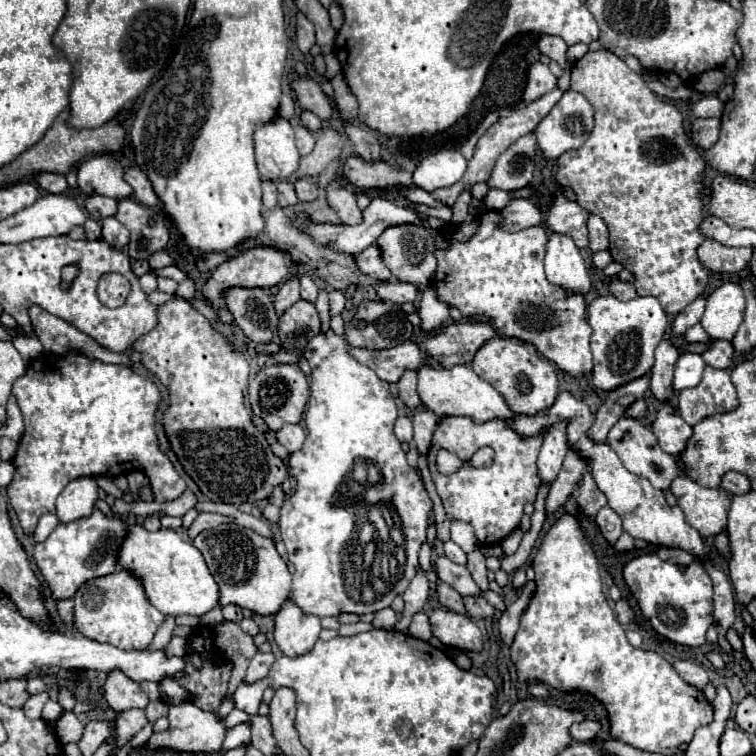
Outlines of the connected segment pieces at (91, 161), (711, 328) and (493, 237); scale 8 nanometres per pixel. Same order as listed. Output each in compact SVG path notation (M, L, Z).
M110 154L91 156L78 168L78 186L84 194L102 194L114 200L128 198L132 188L124 182L124 168Z
M722 284L708 296L700 324L710 338L732 340L744 320L744 306L746 302L740 284Z
M498 212L480 216L478 234L468 242L450 242L448 250L438 250L438 270L434 288L440 300L456 306L464 318L494 322L494 326L512 338L534 344L550 362L570 376L592 372L590 336L584 296L566 296L562 288L552 286L544 276L544 248L548 242L544 226L532 226L520 232L504 232L498 226Z

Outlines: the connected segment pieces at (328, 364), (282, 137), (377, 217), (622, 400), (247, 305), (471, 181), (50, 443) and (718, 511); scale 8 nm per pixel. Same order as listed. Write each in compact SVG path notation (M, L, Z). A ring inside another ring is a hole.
M332 330L328 332L318 332L310 342L308 346L304 348L304 358L308 360L312 372L310 372L310 402L304 410L304 424L306 424L306 442L302 446L302 450L294 452L288 460L288 470L296 476L298 480L298 486L296 486L296 492L290 500L284 502L282 506L282 512L280 512L280 520L278 520L278 526L280 526L280 534L282 534L282 540L286 544L286 550L288 550L288 560L294 564L294 580L292 580L292 602L304 612L304 614L312 614L312 616L318 616L318 618L324 618L324 616L340 616L344 612L350 612L350 614L374 614L386 606L392 604L394 596L402 594L406 590L406 586L410 584L410 580L414 578L416 574L416 566L418 566L418 550L420 550L420 544L422 540L426 540L426 524L428 524L428 512L432 510L432 500L430 496L426 494L424 490L424 484L422 484L422 478L416 474L414 468L408 466L406 462L406 454L402 452L400 448L400 442L398 438L394 436L394 422L398 418L398 410L396 410L396 404L394 404L394 398L390 396L390 390L388 390L388 384L382 382L370 368L362 366L352 354L350 354L350 344L346 344L346 340L338 334L334 334ZM362 500L366 504L378 504L378 502L392 502L400 520L402 520L402 532L404 532L404 538L406 538L406 566L404 566L404 574L400 580L390 580L390 586L386 586L384 580L374 580L374 562L362 562L362 542L358 538L358 512L360 512L360 504Z
M286 118L262 124L254 132L258 170L264 180L286 180L298 170L300 154L294 144L294 132Z
M374 198L370 202L370 206L362 212L364 214L364 222L350 228L350 226L328 226L328 224L306 224L308 220L306 218L294 218L294 226L302 228L304 232L308 232L316 242L320 244L328 244L332 246L334 250L340 250L340 252L348 252L348 254L360 254L362 250L366 250L368 246L376 244L376 240L380 238L380 234L390 228L390 226L402 226L402 224L414 224L414 226L422 226L422 214L412 210L412 208L406 208L406 206L400 206L400 204L394 204L386 198Z
M642 376L642 380L632 380L630 384L618 386L616 390L612 390L606 398L606 402L598 408L596 412L596 420L590 426L590 430L586 432L586 436L592 442L606 442L606 436L610 432L610 428L622 418L624 410L638 398L642 398L650 386L650 376Z
M230 288L226 306L234 322L256 344L272 342L278 330L278 314L272 304L272 294L266 288Z
M554 88L554 90L548 92L546 96L534 100L534 102L522 106L522 108L516 108L516 110L514 110L512 114L508 114L506 118L500 118L500 120L498 120L496 124L492 124L492 126L486 130L486 134L478 140L476 150L474 150L474 156L472 156L472 160L468 162L468 170L466 170L466 174L462 176L462 180L458 180L458 182L456 182L454 186L450 186L450 188L434 190L434 192L430 192L430 194L432 194L436 200L442 200L446 206L454 206L456 198L458 198L464 190L472 190L472 186L474 186L476 182L486 182L486 180L488 180L490 170L492 170L492 166L494 166L494 160L496 160L510 144L514 144L514 140L518 140L518 138L524 136L524 134L534 132L534 128L538 126L538 122L558 104L560 98L562 98L560 88Z
M70 350L62 356L44 352L42 356L30 360L24 376L20 376L12 394L16 396L18 408L24 416L24 434L18 442L16 454L12 458L14 478L6 486L8 502L18 514L24 534L32 534L42 514L56 514L56 498L66 488L66 484L80 476L118 476L124 470L142 470L148 476L154 502L172 502L184 490L186 482L176 472L170 458L160 450L156 436L156 412L162 402L162 390L150 378L132 372L128 366L104 364L100 360L88 358L84 352Z
M680 476L670 486L670 492L676 498L680 496L678 506L682 508L688 524L696 528L704 538L724 532L728 510L732 504L732 498L724 488L702 488L694 480L686 480L686 476Z

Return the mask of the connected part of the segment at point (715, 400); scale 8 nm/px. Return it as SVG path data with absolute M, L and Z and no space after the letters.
M712 366L704 368L704 376L698 386L678 394L678 412L690 426L714 412L726 412L734 406L738 406L738 398L730 374Z

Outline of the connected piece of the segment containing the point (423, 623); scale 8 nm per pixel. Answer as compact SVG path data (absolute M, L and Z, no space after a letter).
M424 612L414 614L412 624L410 624L410 628L408 628L408 634L414 636L414 638L418 638L418 640L426 640L426 642L432 638L430 624L428 624L428 616L426 616Z

